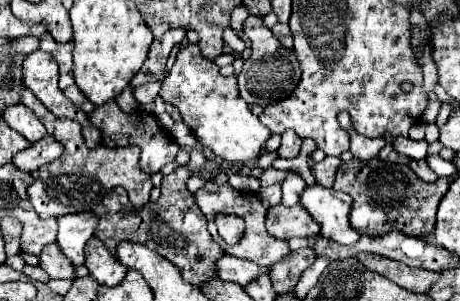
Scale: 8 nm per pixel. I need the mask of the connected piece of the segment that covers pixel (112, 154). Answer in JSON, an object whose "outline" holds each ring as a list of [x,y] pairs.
{"outline":[[[58,118],[54,122],[54,128],[54,138],[62,142],[64,154],[58,160],[54,160],[54,164],[46,164],[44,168],[40,168],[40,178],[36,178],[34,184],[28,188],[28,198],[40,216],[64,216],[80,210],[90,210],[94,208],[94,194],[102,194],[102,190],[110,190],[114,186],[122,186],[128,192],[130,204],[134,208],[142,208],[148,202],[152,182],[150,176],[144,174],[138,166],[138,146],[96,146],[92,150],[86,146],[82,126],[78,122]]]}

